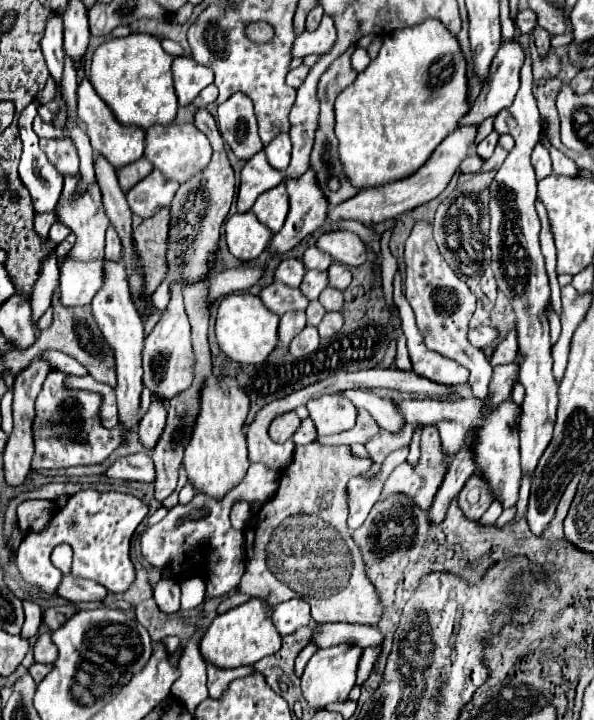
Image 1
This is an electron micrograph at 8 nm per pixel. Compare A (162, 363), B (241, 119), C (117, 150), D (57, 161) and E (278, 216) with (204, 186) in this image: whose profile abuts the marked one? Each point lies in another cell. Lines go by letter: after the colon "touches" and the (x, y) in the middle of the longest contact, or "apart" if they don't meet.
A: touches (175, 282)
B: touches (219, 131)
C: apart
D: apart
E: apart

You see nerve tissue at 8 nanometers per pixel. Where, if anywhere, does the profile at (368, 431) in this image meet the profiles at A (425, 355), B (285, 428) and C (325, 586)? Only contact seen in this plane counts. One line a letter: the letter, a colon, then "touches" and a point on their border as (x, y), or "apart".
A: apart
B: apart
C: touches (332, 444)

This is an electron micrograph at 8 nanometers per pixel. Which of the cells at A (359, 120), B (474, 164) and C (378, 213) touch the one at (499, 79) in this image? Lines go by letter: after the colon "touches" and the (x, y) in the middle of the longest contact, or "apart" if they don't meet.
A: touches (463, 116)
B: apart
C: touches (469, 124)

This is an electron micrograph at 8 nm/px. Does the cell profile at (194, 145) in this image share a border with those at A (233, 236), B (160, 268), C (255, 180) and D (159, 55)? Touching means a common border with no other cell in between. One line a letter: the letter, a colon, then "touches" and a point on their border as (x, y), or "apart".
A: apart
B: apart
C: apart
D: touches (160, 124)

